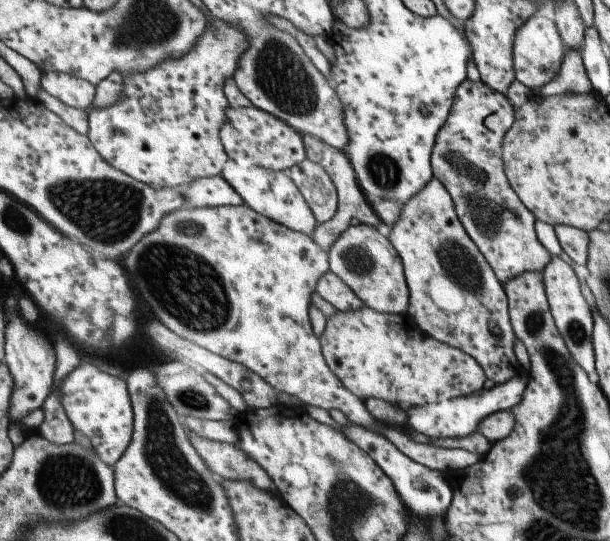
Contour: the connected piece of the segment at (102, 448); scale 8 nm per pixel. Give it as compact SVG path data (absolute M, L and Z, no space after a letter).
M82 362L65 378L62 401L74 428L89 438L101 460L109 466L116 465L134 436L135 413L127 378L111 376L93 364Z

